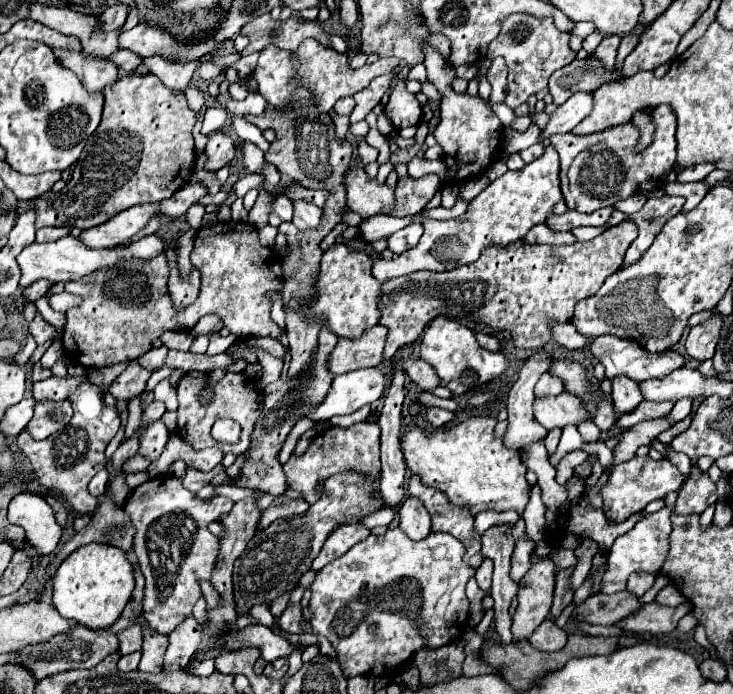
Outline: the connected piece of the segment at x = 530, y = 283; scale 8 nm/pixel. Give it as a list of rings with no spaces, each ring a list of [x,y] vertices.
[[[631,219],[621,221],[615,227],[605,229],[601,235],[597,235],[591,241],[579,243],[575,241],[573,245],[523,245],[521,241],[515,241],[513,245],[489,245],[485,253],[475,263],[461,265],[453,271],[445,273],[433,273],[433,271],[421,271],[413,273],[409,277],[397,277],[393,281],[385,281],[381,287],[381,325],[389,329],[387,345],[385,345],[385,359],[391,359],[395,351],[403,345],[413,343],[427,323],[437,317],[437,315],[447,315],[459,321],[473,321],[477,325],[487,325],[493,331],[509,331],[513,345],[517,349],[541,349],[543,345],[553,341],[553,331],[551,323],[567,323],[573,317],[573,309],[581,299],[593,297],[597,289],[601,289],[603,281],[615,273],[621,267],[623,255],[627,247],[635,241],[637,237],[637,225]]]

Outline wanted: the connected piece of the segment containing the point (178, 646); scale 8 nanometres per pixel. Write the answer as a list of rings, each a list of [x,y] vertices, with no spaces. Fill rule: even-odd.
[[[191,615],[185,619],[183,625],[179,625],[171,635],[169,635],[169,649],[165,655],[165,671],[177,671],[185,669],[189,659],[193,657],[195,651],[199,651],[199,645],[203,641],[203,627],[195,621]]]

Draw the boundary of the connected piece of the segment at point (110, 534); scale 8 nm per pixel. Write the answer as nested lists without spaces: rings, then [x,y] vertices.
[[[109,493],[101,495],[101,505],[97,507],[97,513],[91,515],[91,521],[87,523],[87,527],[83,527],[77,535],[73,535],[63,545],[63,549],[57,553],[57,559],[51,563],[51,569],[47,571],[47,577],[51,577],[55,573],[59,561],[65,559],[73,549],[87,545],[91,541],[109,543],[123,551],[131,549],[131,545],[133,545],[133,527],[129,525],[129,519],[125,517],[123,509],[117,507],[109,499]]]

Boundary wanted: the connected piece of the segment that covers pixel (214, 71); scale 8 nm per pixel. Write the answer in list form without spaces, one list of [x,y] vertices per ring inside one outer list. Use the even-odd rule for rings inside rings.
[[[202,62],[199,65],[199,74],[205,81],[212,81],[217,76],[224,74],[229,67],[219,67],[210,62]]]

